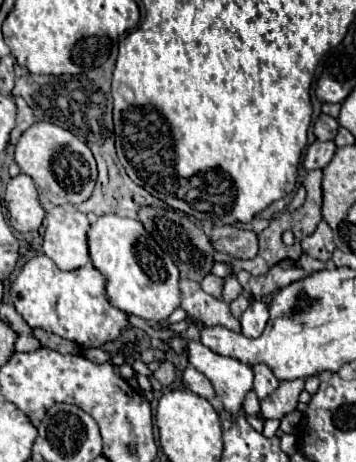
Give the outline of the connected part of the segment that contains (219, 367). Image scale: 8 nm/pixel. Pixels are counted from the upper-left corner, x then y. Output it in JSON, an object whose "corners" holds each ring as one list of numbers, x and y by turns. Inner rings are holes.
{"corners":[[192,323,186,329,186,339,190,365,210,379,216,389,216,397,230,413,240,411,246,393,252,389,252,367,204,347,200,341,200,331]]}

